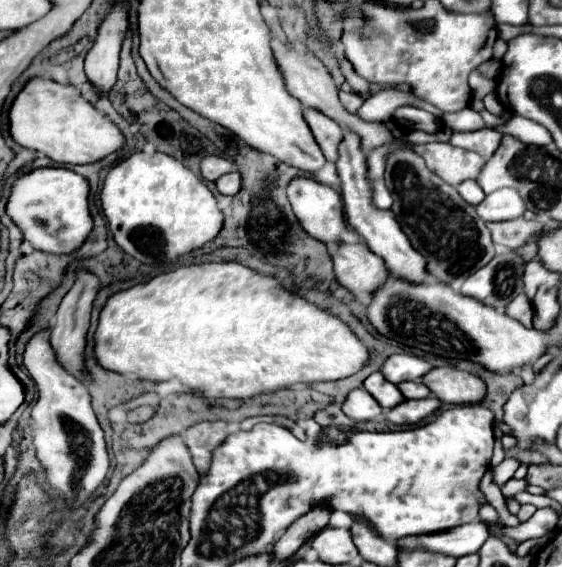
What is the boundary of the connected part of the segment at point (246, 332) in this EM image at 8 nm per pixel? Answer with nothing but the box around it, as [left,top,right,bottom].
[95,262,369,398]

